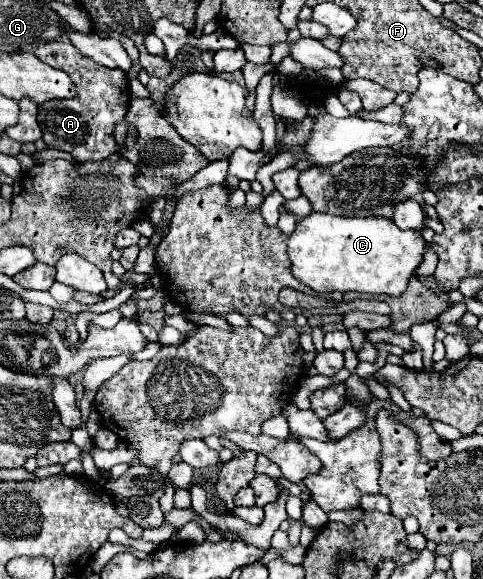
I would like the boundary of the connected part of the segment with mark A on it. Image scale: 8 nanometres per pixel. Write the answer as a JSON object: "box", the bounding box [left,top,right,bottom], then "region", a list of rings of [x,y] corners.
{"box":[36,41,130,161],"region":[[[56,41],[56,43],[44,43],[36,49],[36,55],[56,67],[66,71],[72,81],[76,83],[78,97],[76,99],[54,99],[44,105],[40,105],[38,111],[38,123],[44,133],[44,143],[48,147],[66,151],[74,157],[74,161],[100,161],[108,155],[116,153],[116,141],[114,141],[114,127],[118,121],[126,117],[128,105],[130,105],[130,89],[128,89],[128,77],[120,69],[106,69],[102,65],[96,65],[92,59],[86,59],[72,43],[68,41]]]}

